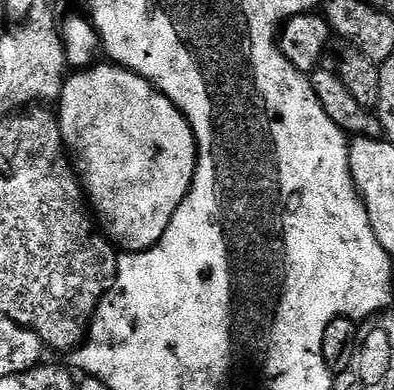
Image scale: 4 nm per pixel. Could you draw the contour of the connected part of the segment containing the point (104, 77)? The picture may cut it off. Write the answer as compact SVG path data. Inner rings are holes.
M93 65L88 69L81 69L70 74L61 90L59 122L61 136L65 142L65 150L71 156L71 162L77 172L78 180L84 194L87 196L88 206L95 212L96 226L100 228L105 238L113 244L114 248L125 253L150 251L159 241L159 237L163 237L163 233L167 233L167 225L171 225L171 217L175 217L175 209L179 209L179 205L185 200L193 184L193 178L197 172L197 142L195 141L193 126L190 125L187 117L183 117L180 109L163 92L156 91L143 77L139 77L133 71L127 70L126 67L116 65L108 65L109 67L97 66Z

